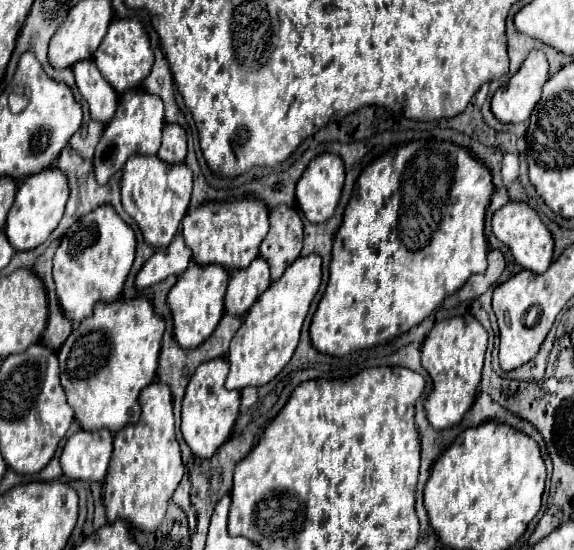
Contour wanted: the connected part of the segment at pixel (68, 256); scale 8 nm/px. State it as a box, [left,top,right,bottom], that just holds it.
[54,206,134,322]

